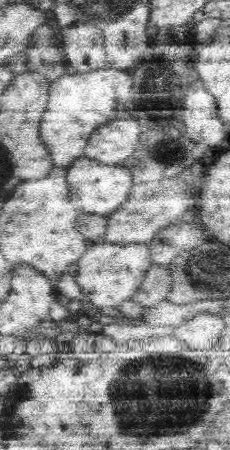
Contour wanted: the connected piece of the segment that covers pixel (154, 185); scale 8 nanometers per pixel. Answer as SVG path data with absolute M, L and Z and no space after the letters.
M166 177L160 180L135 183L132 186L129 200L107 216L107 232L105 241L114 243L149 242L162 228L178 222L182 215L192 207L194 201L192 187L178 177Z

